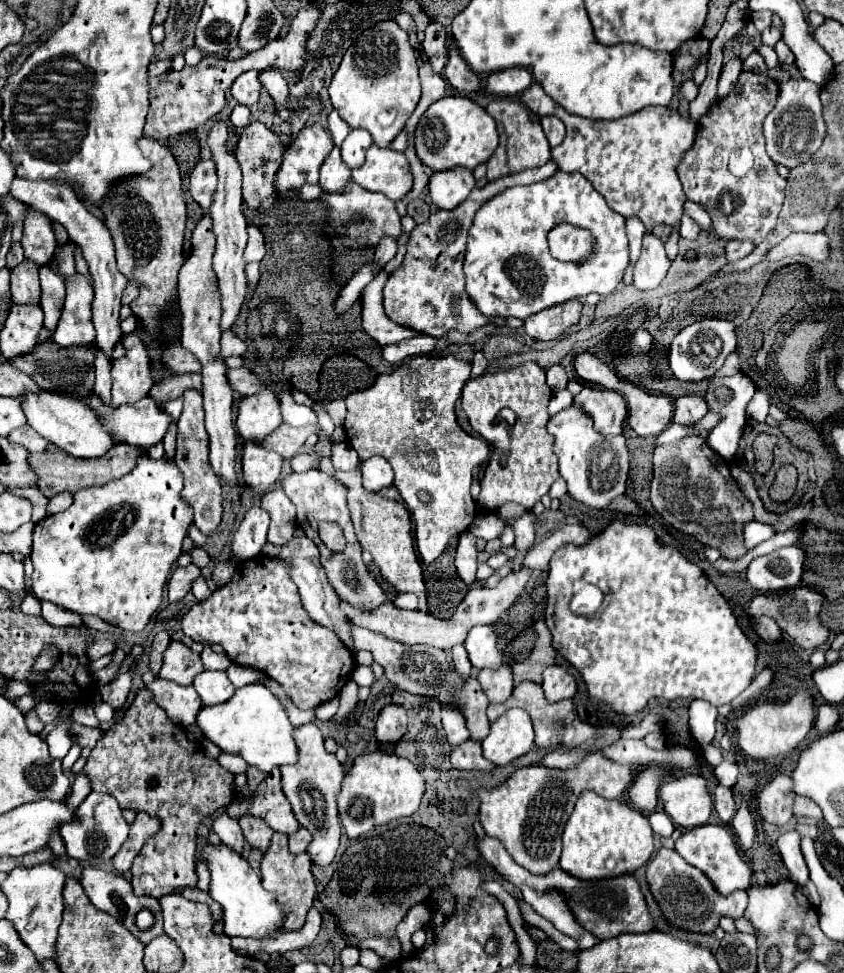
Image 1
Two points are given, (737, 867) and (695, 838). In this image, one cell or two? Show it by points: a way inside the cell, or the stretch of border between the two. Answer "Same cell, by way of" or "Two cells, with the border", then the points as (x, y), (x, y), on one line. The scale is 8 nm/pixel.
Same cell, by way of (721, 842)

